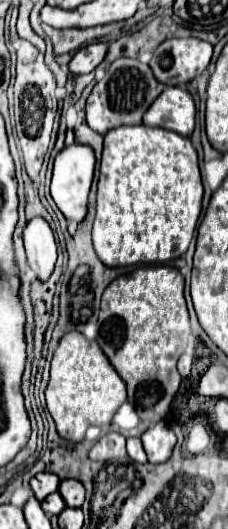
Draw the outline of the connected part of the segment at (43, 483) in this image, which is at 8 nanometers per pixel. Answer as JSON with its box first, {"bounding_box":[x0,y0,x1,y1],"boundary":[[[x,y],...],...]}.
{"bounding_box":[31,472,59,502],"boundary":[[[43,472],[43,474],[37,474],[33,480],[31,480],[31,488],[37,496],[37,500],[41,502],[45,496],[49,496],[51,492],[55,492],[59,488],[59,476],[55,474],[49,474],[49,472]]]}

